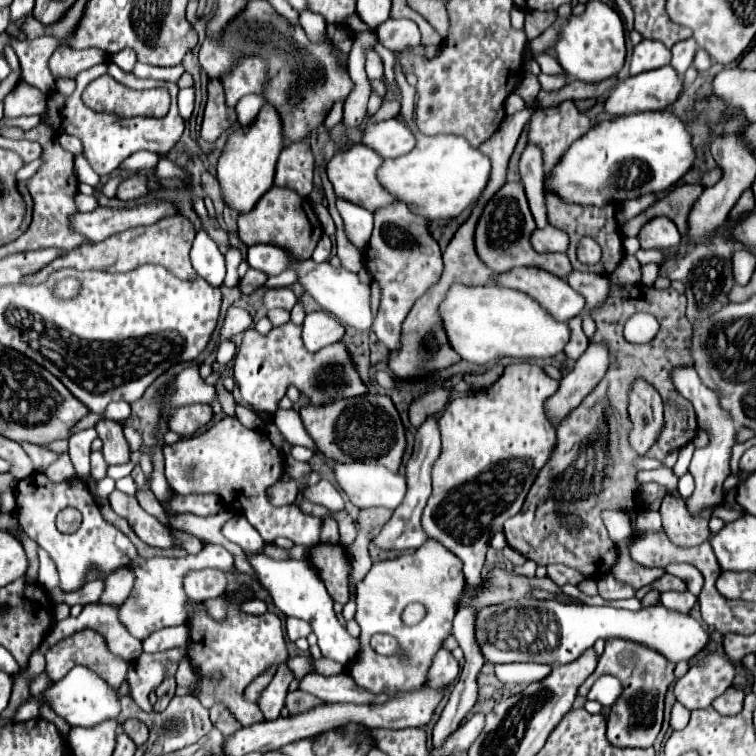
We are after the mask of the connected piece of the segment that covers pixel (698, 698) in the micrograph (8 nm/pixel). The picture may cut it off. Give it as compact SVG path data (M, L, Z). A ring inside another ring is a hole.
M708 653L700 665L690 667L690 671L676 681L674 695L687 709L704 709L732 685L732 679L732 663L718 653Z

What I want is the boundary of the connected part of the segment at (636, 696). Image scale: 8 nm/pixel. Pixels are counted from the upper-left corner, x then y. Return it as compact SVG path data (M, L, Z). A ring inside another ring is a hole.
M610 639L606 641L606 649L600 655L596 671L582 683L578 695L586 697L594 681L600 675L614 675L622 681L624 693L616 701L616 705L610 709L608 719L608 741L614 747L650 747L656 741L656 735L662 727L662 711L664 711L664 695L668 687L674 681L674 663L666 661L660 653L654 653L652 649L646 649L644 645L622 641L622 639Z

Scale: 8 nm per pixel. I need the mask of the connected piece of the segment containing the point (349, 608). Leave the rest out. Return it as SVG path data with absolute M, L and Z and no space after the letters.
M350 583L350 599L344 605L344 609L342 609L342 617L346 621L350 621L350 619L354 619L354 613L356 613L356 595L354 595L354 585Z

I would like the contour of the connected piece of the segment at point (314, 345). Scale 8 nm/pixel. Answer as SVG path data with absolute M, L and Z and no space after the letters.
M324 311L308 313L304 319L304 331L302 339L308 351L318 351L330 343L336 343L344 337L346 327L332 315Z

